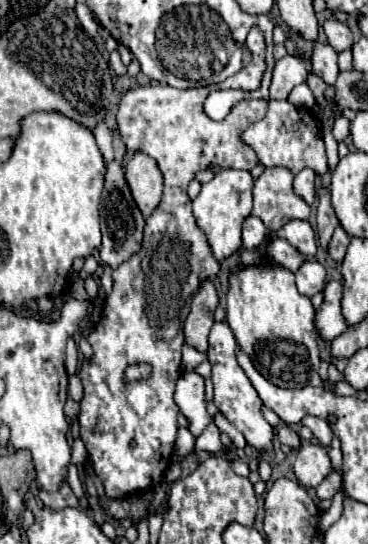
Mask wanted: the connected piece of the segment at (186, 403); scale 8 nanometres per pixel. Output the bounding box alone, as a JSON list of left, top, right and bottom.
[175,371,211,439]

